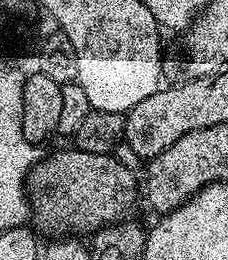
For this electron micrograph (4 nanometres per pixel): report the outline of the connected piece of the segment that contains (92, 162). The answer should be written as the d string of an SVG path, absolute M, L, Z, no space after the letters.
M74 147L52 157L44 156L27 174L29 217L40 234L83 235L86 229L98 231L114 225L135 205L135 177L109 153L90 153Z

